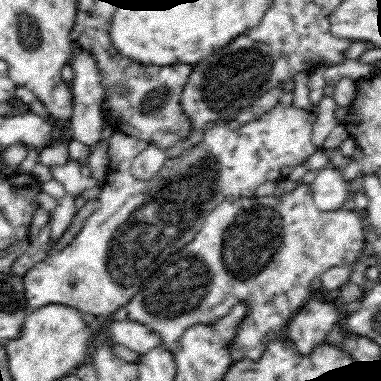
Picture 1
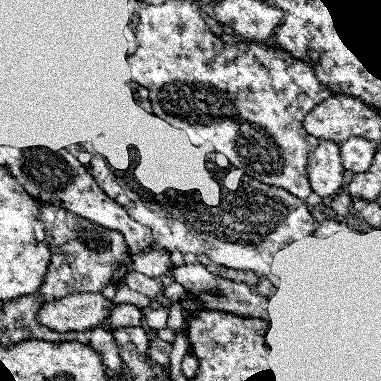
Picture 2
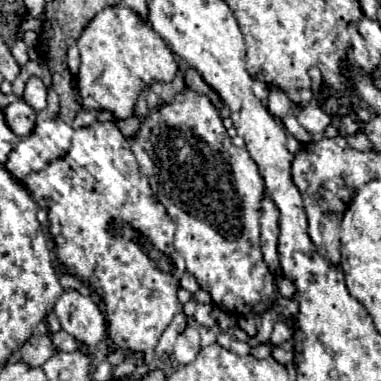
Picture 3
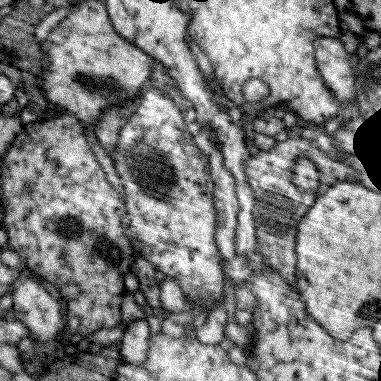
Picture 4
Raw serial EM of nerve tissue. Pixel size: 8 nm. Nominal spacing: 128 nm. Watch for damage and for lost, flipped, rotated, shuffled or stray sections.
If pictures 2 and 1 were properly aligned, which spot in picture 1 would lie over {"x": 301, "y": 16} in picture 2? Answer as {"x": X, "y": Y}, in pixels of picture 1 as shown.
{"x": 298, "y": 368}

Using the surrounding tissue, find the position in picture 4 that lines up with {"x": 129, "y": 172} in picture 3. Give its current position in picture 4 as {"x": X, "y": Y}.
{"x": 85, "y": 163}

